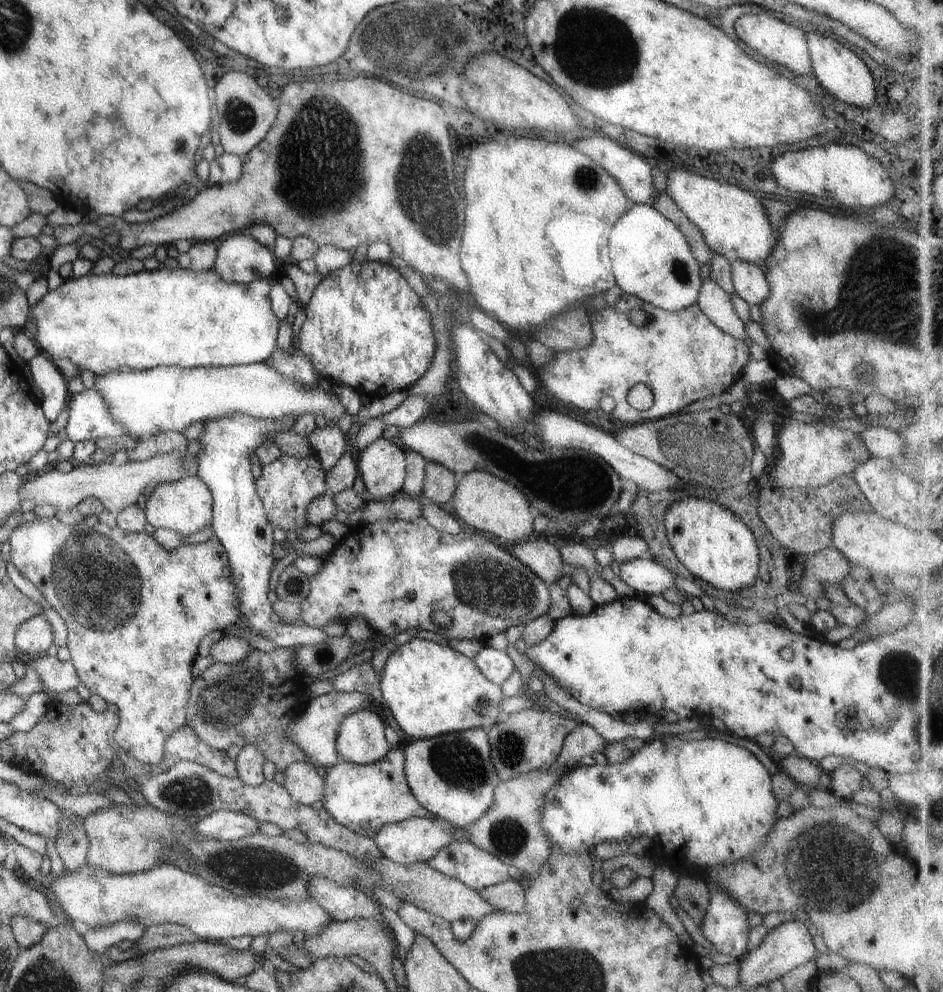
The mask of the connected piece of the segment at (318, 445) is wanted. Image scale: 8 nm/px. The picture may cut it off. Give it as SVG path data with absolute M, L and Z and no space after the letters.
M335 420L327 421L322 428L313 429L306 438L312 456L325 471L329 470L344 453L345 434Z

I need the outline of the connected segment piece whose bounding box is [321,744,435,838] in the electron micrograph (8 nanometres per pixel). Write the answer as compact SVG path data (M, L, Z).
M403 744L390 748L381 760L371 762L371 764L356 765L345 760L327 767L323 776L321 803L323 804L323 809L327 811L327 814L333 820L337 821L337 824L340 824L343 828L349 828L357 836L366 836L367 838L373 838L375 832L383 824L399 822L409 817L426 817L427 820L432 820L435 817L415 800L405 780L403 772Z

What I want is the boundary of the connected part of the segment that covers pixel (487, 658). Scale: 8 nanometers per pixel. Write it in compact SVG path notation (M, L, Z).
M484 644L472 658L485 678L501 686L513 672L513 661L503 651Z

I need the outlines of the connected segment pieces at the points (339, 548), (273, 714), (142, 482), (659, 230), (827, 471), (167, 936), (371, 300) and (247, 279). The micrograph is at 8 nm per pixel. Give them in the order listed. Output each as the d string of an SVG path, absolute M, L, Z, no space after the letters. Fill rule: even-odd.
M384 515L368 525L360 522L355 528L349 529L341 540L337 540L333 548L320 559L319 570L308 577L307 596L299 602L296 615L290 618L294 623L320 629L333 620L348 623L355 617L361 617L371 631L378 631L386 637L415 628L417 631L435 632L445 640L476 638L485 641L506 627L522 627L529 620L546 614L549 608L548 584L504 547L492 544L479 534L460 538L442 534L427 523L423 516L411 522ZM437 610L443 610L451 616L453 622L449 628L441 628L431 622L431 614Z
M275 647L271 652L253 650L241 662L233 664L214 663L191 681L189 696L186 700L185 725L187 725L209 748L227 750L231 744L243 748L247 744L257 744L257 750L263 754L265 761L271 762L275 771L283 772L293 762L307 761L307 754L293 742L287 740L287 726L293 724L301 710L306 706L305 701L300 701L303 691L301 678L306 670L298 670L293 664L296 648Z
M172 450L159 454L159 456L153 456L149 460L126 462L121 466L111 463L109 459L95 465L87 463L73 465L71 471L67 473L57 471L54 466L51 466L40 474L27 475L22 478L17 486L17 494L19 494L19 503L31 500L36 505L49 504L49 506L55 506L59 510L75 507L78 502L85 498L95 498L111 514L116 515L123 508L136 504L137 498L141 496L143 488L147 484L155 486L161 482L173 482L173 480L179 480L183 476L195 476L196 471L197 455L191 456L186 450L183 452Z
M632 204L627 212L624 212L611 228L611 236L608 236L608 255L611 261L611 270L615 285L622 293L636 296L643 302L652 304L667 312L687 308L697 300L697 294L701 286L699 278L699 262L691 256L691 250L683 233L650 204Z
M789 419L783 423L781 428L777 431L776 437L776 456L775 461L768 465L766 471L774 479L773 487L777 488L817 488L827 484L829 480L841 474L849 475L859 464L863 464L870 456L867 452L864 442L857 433L849 430L842 430L835 426L825 426L821 422L811 421L810 423L803 423Z
M161 923L148 926L145 935L139 938L135 944L135 957L143 956L143 953L156 948L164 949L177 944L192 943L199 940L189 928L173 923Z
M351 260L343 268L335 268L323 275L307 304L298 333L298 350L309 360L321 379L345 384L356 391L363 400L378 399L390 392L408 389L425 374L435 352L435 339L430 317L421 306L419 295L399 272L388 262L365 260L359 264Z
M231 234L217 245L212 269L227 284L249 284L269 276L276 266L263 244L243 234Z

